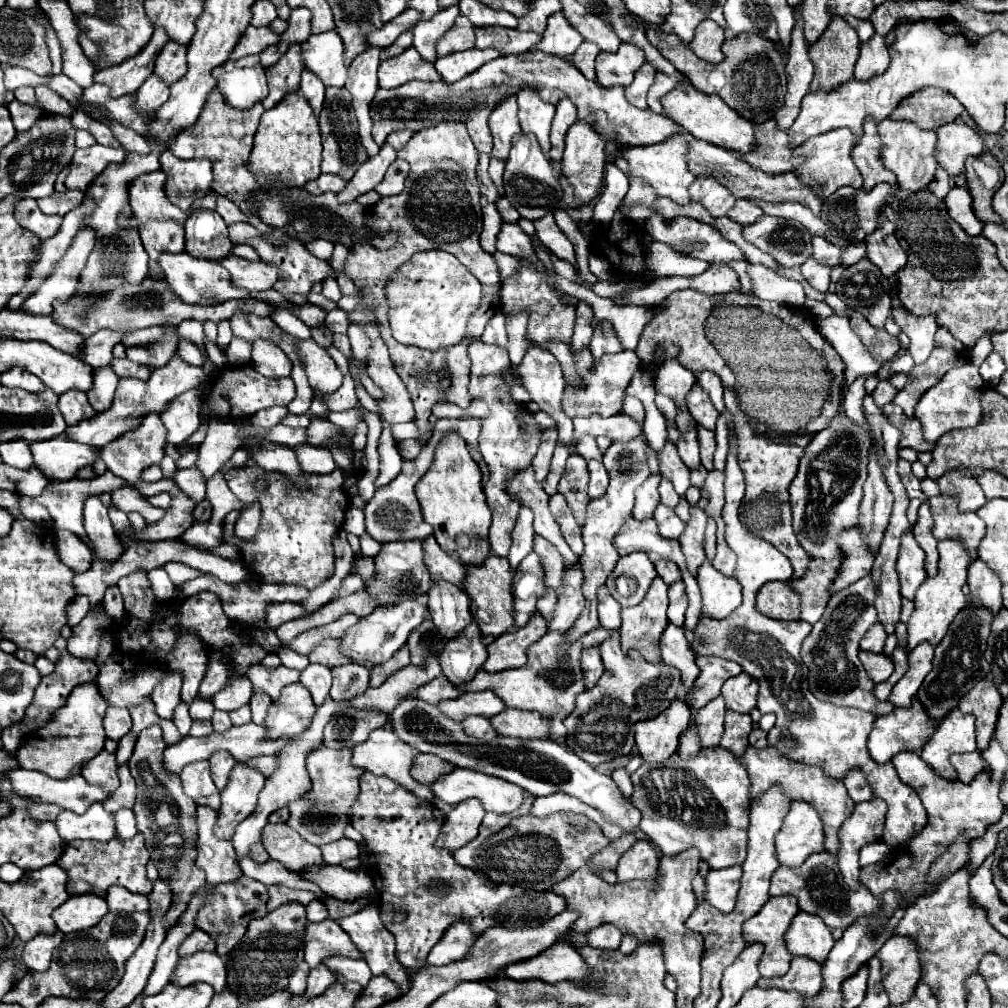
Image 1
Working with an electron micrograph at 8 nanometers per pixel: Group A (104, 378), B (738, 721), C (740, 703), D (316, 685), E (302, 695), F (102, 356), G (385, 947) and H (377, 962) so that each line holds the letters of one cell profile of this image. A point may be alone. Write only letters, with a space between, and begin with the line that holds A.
A
B
C
D
E
F
G H

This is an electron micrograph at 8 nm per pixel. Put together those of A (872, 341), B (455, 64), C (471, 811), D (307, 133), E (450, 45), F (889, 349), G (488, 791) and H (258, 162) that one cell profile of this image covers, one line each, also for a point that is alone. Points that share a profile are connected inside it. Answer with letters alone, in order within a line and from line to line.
A F
B
C
D H
E
G

